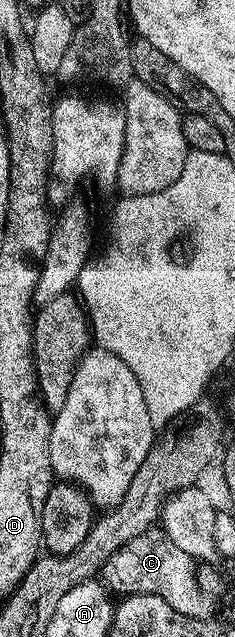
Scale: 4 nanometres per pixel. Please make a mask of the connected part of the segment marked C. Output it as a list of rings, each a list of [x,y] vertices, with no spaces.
[[[156,526],[145,530],[145,534],[137,534],[105,562],[101,573],[102,583],[106,584],[112,593],[120,597],[149,594],[169,602],[177,614],[185,614],[189,618],[208,619],[212,615],[212,597],[201,594],[195,578],[196,561],[191,559],[162,527]]]

